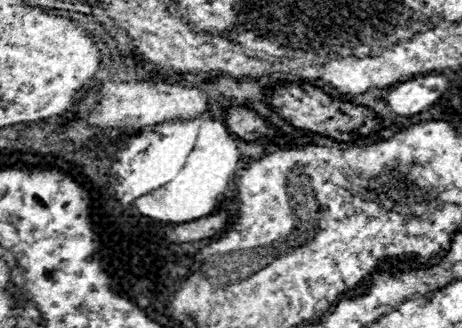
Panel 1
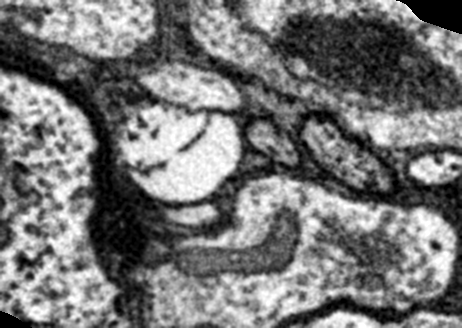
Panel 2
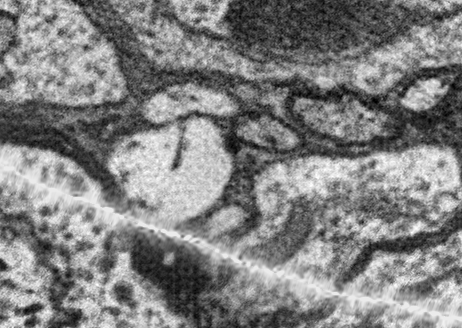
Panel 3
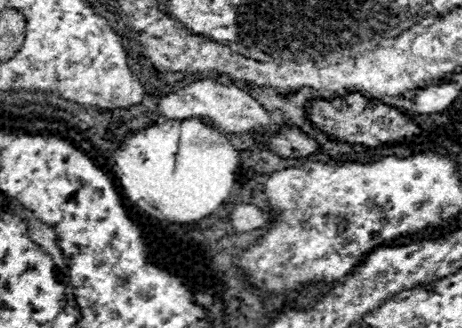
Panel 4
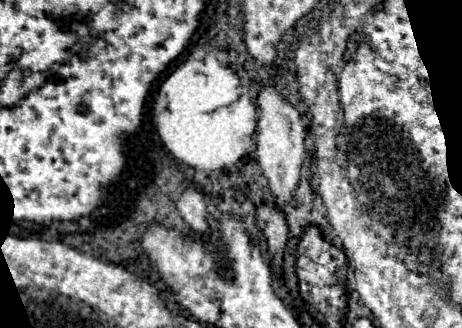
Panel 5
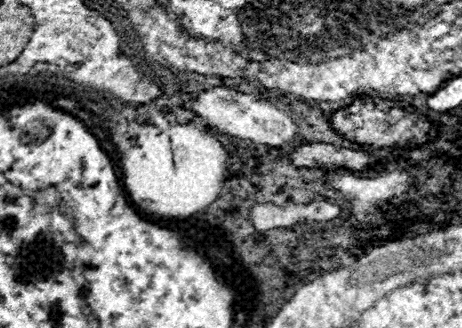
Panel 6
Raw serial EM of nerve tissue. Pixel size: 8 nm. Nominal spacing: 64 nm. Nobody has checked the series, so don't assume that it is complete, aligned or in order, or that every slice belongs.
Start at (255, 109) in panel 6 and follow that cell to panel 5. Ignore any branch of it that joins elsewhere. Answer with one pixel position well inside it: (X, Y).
(281, 134)

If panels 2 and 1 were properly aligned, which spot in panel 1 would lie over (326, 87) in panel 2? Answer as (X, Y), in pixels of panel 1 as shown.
(292, 58)

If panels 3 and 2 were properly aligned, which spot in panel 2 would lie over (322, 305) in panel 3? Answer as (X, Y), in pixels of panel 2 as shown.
(261, 327)

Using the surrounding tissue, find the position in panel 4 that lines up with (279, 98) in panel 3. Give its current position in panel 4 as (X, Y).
(284, 99)

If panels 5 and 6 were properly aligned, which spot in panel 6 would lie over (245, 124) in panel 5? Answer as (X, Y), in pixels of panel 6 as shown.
(199, 136)

